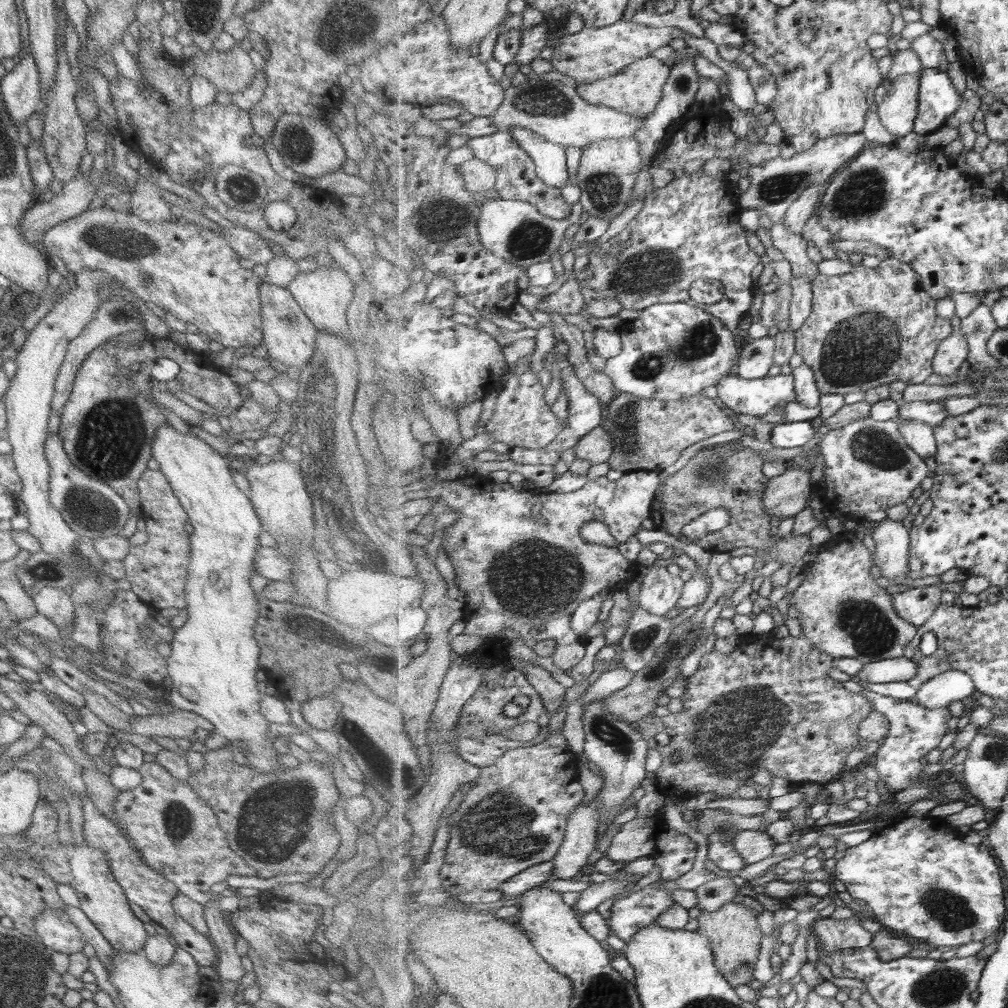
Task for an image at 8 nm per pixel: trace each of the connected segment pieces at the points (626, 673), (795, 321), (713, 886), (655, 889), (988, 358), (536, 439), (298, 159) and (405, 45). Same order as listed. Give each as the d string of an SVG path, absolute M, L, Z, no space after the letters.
M615 665L601 673L583 697L583 710L586 710L586 706L590 705L590 702L598 701L599 699L605 700L615 692L627 688L627 686L631 685L635 675L633 671L622 665Z
M793 276L791 278L792 301L790 304L791 328L798 330L811 316L813 310L814 292L812 289L813 278Z
M722 876L718 877L714 882L711 880L702 884L695 890L696 897L696 907L700 912L716 912L719 908L721 908L724 904L729 903L734 900L734 897L737 894L737 891L734 890L734 885L732 885L732 877L731 876Z
M659 880L638 892L624 894L623 898L605 908L611 930L626 944L633 942L633 938L639 934L639 930L647 930L647 926L657 923L659 916L665 914L665 910L669 910L671 906L677 904L669 897L671 891L663 888L663 882Z
M980 303L965 317L961 330L965 333L970 346L968 364L984 369L987 374L994 374L1000 370L1002 362L988 351L989 339L999 329L1000 326L992 313L992 306L987 304Z
M541 327L535 330L534 352L530 356L531 367L522 374L512 376L507 380L500 390L500 396L495 405L495 415L489 420L485 426L485 434L489 434L495 442L501 442L510 449L517 446L529 448L529 450L542 450L550 446L558 437L566 426L563 426L558 416L551 412L551 407L544 403L545 388L539 382L537 372L545 368L543 358L547 352L551 352L557 340L548 327Z
M282 114L272 130L271 144L279 153L280 159L287 168L307 178L321 178L325 173L340 169L345 160L344 150L339 144L336 134L333 133L324 119L314 119L309 116Z
M438 14L430 21L419 23L403 38L391 38L379 51L359 66L359 82L369 92L381 96L390 107L417 112L444 98L458 100L465 111L475 117L491 117L505 100L506 90L479 62L479 47L455 49L450 44L446 18Z

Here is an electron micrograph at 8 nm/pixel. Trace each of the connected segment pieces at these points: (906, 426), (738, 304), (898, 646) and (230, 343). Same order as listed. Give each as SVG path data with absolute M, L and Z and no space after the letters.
M897 416L894 422L899 424L902 436L906 439L907 445L921 458L935 458L939 446L935 437L935 428L925 422L915 422L915 420L901 420Z
M703 167L691 174L683 172L681 176L674 177L670 183L667 183L662 188L653 188L647 196L645 196L640 212L628 223L625 229L590 251L589 267L585 280L587 286L594 290L596 297L618 298L625 309L642 311L657 303L687 303L697 307L699 304L689 298L689 288L692 288L693 282L697 282L697 280L701 280L701 278L713 278L721 282L725 293L718 302L705 304L702 308L705 312L713 314L715 318L720 318L726 323L728 329L735 330L735 328L741 324L743 316L748 314L749 308L751 308L751 304L753 304L753 300L755 300L755 284L753 283L751 274L753 274L753 270L755 270L759 264L763 264L764 258L758 256L757 252L753 252L753 248L747 244L747 232L740 223L740 216L743 209L737 204L737 196L733 193L732 189L727 176L725 176L725 179L722 179L710 175Z
M854 531L835 534L833 540L820 547L817 558L806 569L808 574L794 591L790 605L800 610L799 621L807 638L833 658L859 659L863 664L905 656L907 645L921 634L918 626L901 618L894 609L893 597L871 577L871 550L855 536Z
M97 203L79 216L48 228L43 233L38 248L47 259L51 256L59 258L69 273L79 272L84 268L102 270L119 282L123 289L129 290L135 298L159 306L167 314L181 320L185 325L195 326L200 334L205 334L209 340L219 342L225 348L238 351L241 346L254 348L262 343L258 295L262 277L255 275L251 269L242 268L237 262L237 253L227 246L224 238L217 232L174 216L167 222L141 222L131 214L115 212Z

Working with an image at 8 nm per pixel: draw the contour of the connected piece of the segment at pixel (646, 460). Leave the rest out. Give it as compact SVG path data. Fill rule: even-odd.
M621 393L611 403L603 405L603 428L611 434L614 454L608 462L611 470L625 473L639 471L661 472L673 466L681 452L701 440L721 432L737 430L735 420L717 402L707 396L695 395L681 401L641 400L638 396Z

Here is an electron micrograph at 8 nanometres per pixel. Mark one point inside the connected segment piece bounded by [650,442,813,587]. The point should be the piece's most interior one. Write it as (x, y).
(716, 477)

